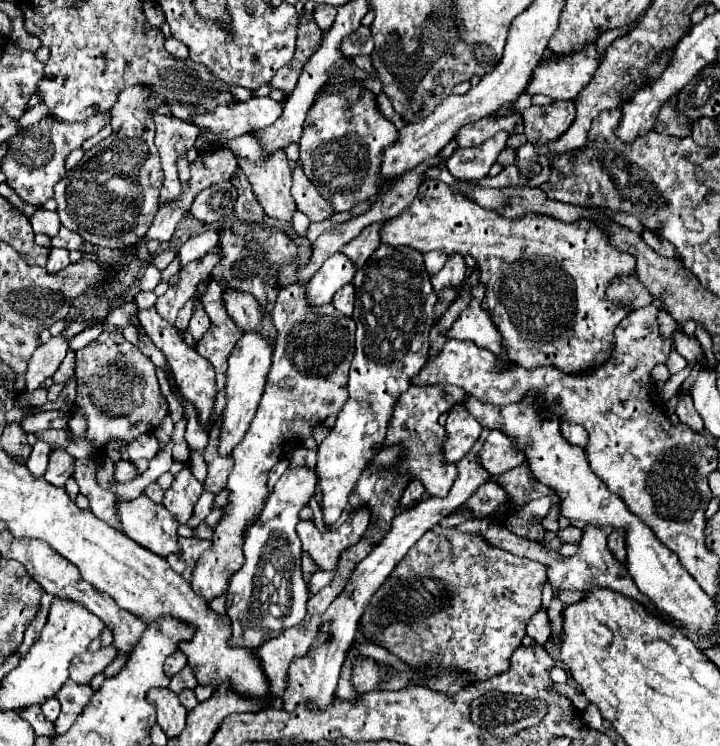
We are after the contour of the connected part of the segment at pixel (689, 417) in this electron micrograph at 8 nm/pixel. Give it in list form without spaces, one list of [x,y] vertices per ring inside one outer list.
[[[682,393],[682,395],[680,395],[678,405],[676,405],[676,415],[678,415],[678,419],[680,419],[684,425],[688,425],[690,429],[694,429],[694,431],[702,431],[702,429],[704,429],[704,423],[702,423],[702,419],[700,419],[698,411],[694,409],[692,397],[690,397],[688,393]]]

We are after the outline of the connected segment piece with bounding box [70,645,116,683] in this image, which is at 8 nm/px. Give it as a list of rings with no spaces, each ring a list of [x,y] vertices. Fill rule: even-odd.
[[[112,645],[110,647],[102,647],[96,653],[86,651],[84,655],[78,655],[76,659],[72,659],[70,679],[78,681],[78,683],[90,683],[90,679],[96,673],[102,673],[104,667],[114,661],[114,657],[116,657],[116,649]]]

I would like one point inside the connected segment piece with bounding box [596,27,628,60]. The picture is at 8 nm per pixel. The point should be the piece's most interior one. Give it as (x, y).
(607, 38)

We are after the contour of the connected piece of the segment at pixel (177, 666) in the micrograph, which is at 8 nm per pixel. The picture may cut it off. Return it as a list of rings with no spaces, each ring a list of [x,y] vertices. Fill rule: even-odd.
[[[176,651],[172,657],[168,657],[166,659],[166,663],[164,663],[164,671],[166,671],[166,675],[168,677],[174,677],[178,671],[182,671],[184,669],[184,665],[188,663],[188,659],[186,659],[186,655],[182,653],[182,651]]]

